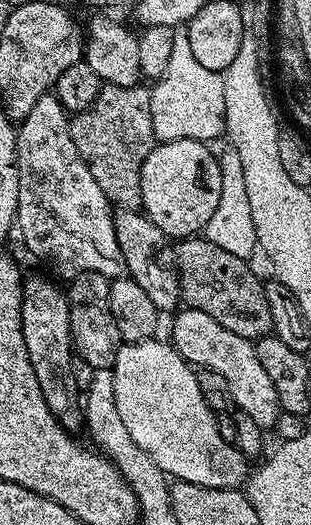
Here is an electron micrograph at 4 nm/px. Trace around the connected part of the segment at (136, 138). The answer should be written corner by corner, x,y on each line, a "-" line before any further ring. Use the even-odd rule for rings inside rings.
130,86
130,96
98,96
87,110
79,111
73,117
70,136
110,204
123,204
120,206
126,210
135,209
140,202
135,184
142,163
140,154
134,152
151,150
148,142
156,142
154,120
146,120
146,112
142,112
142,92
-
134,104
138,104
138,108
134,108

